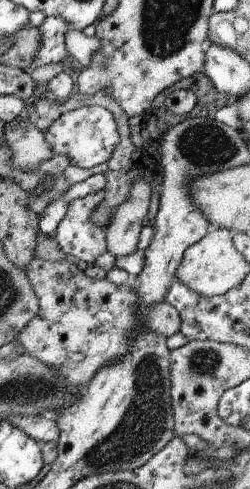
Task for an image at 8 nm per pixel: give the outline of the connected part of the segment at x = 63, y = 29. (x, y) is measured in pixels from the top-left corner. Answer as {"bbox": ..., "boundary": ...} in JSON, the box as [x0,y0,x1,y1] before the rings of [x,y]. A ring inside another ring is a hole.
{"bbox":[33,17,71,68],"boundary":[[[46,17],[42,26],[39,27],[41,46],[33,58],[34,68],[41,68],[51,63],[63,63],[63,60],[69,55],[65,48],[65,34],[71,28],[69,22],[65,22],[63,18]]]}

